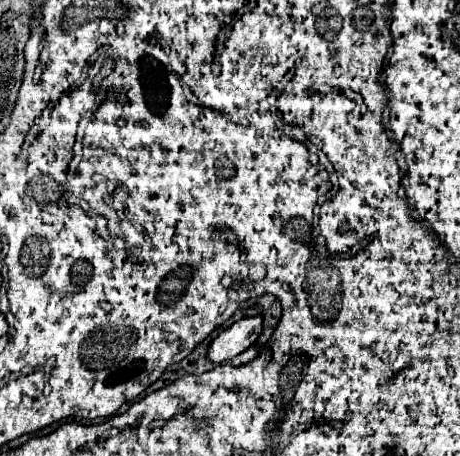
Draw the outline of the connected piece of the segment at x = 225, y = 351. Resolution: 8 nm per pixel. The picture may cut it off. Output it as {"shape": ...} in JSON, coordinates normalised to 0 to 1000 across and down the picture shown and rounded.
{"shape":[[[530,695],[513,704],[504,717],[487,721],[457,757],[452,787],[465,796],[500,792],[504,783],[535,770],[570,730],[570,695]]]}

